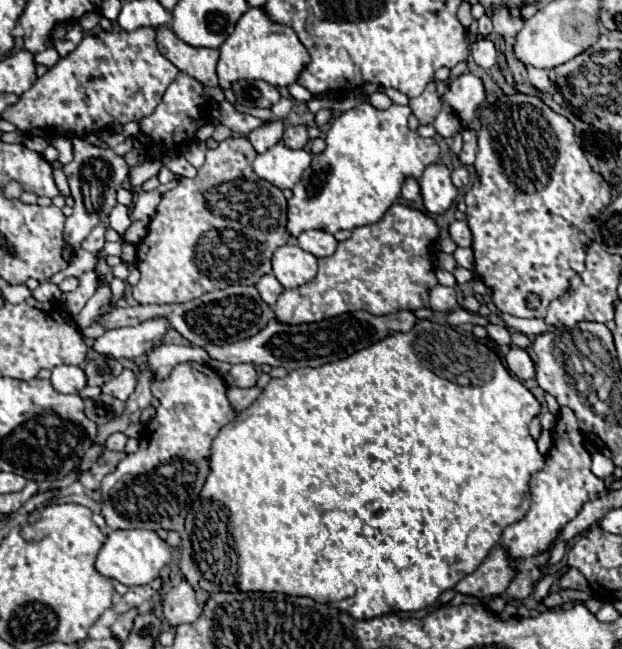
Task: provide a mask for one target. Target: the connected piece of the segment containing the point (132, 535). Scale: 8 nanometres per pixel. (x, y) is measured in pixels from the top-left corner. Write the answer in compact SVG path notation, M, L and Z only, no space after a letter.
M114 530L96 558L96 570L112 580L118 580L126 586L150 584L158 578L162 566L172 562L172 548L154 532L154 530Z

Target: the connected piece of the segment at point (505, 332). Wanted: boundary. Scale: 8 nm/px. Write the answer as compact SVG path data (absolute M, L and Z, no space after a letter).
M488 324L488 336L496 342L496 344L500 344L500 346L504 346L504 344L512 344L512 334L510 334L510 330L506 328L506 326L494 326L494 324Z

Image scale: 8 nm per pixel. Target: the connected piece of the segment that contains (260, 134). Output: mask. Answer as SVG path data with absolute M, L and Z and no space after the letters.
M270 120L270 122L264 122L264 126L252 130L248 140L252 142L252 146L258 154L264 154L268 148L272 148L274 144L280 142L282 132L284 132L282 120Z

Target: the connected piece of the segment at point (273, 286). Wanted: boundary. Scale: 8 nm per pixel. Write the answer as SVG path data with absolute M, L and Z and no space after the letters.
M266 274L260 278L260 282L256 284L256 288L260 290L260 296L264 298L264 302L268 302L270 306L276 304L278 296L284 292L284 286L276 280L274 274Z

